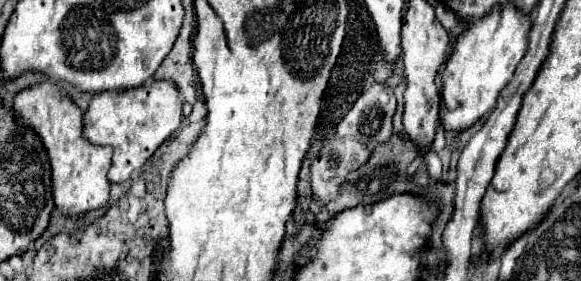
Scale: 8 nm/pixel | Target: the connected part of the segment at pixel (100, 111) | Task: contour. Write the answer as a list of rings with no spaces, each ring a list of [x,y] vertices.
[[[154,79],[150,85],[132,87],[126,91],[104,91],[92,97],[84,115],[84,135],[98,145],[112,145],[114,157],[108,171],[110,183],[124,183],[140,169],[152,153],[166,141],[182,123],[180,91],[172,81]]]

